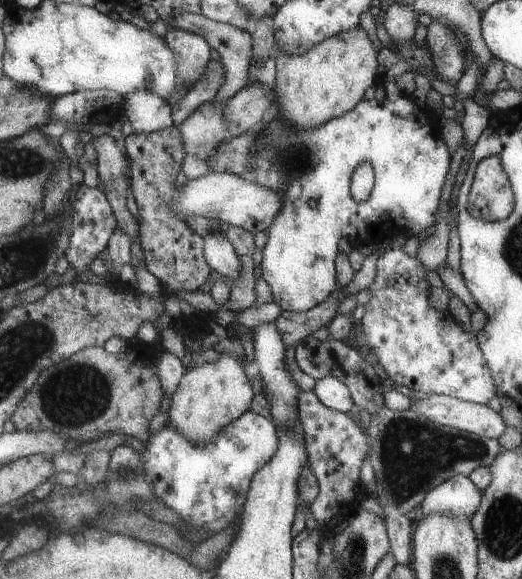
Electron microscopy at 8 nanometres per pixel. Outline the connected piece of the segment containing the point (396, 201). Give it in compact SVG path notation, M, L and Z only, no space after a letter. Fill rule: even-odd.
M413 39L406 42L393 42L398 46L397 53L381 47L377 53L379 76L373 83L374 98L361 100L353 109L338 118L326 121L323 125L310 130L298 128L285 122L276 111L275 99L270 101L270 107L264 123L257 131L256 147L252 155L252 169L245 177L264 188L280 193L282 208L276 219L266 229L268 239L262 249L260 261L262 277L272 295L272 301L288 312L304 312L323 301L331 292L339 289L336 280L335 259L338 254L337 241L340 237L349 240L360 239L363 243L379 243L383 235L398 235L401 231L410 232L417 237L420 231L433 225L436 220L439 189L443 185L449 152L443 145L437 129L431 127L430 112L418 108L413 99L401 96L397 91L394 79L400 73L409 69L420 73L422 66L431 65L431 54L426 45L418 47ZM362 161L369 162L374 171L374 186L369 197L362 202L356 202L350 194L349 182L353 168ZM308 201L317 201L311 207Z

